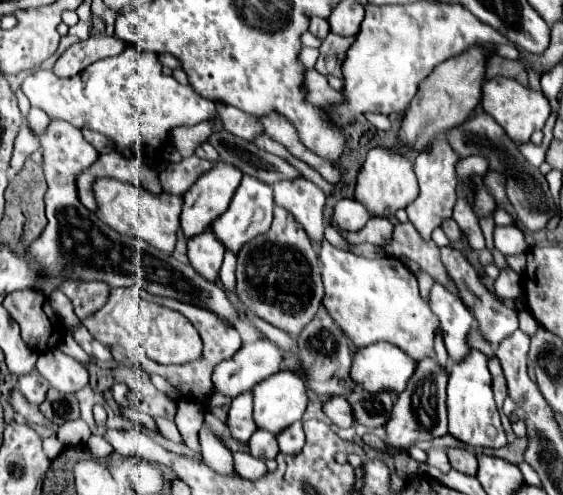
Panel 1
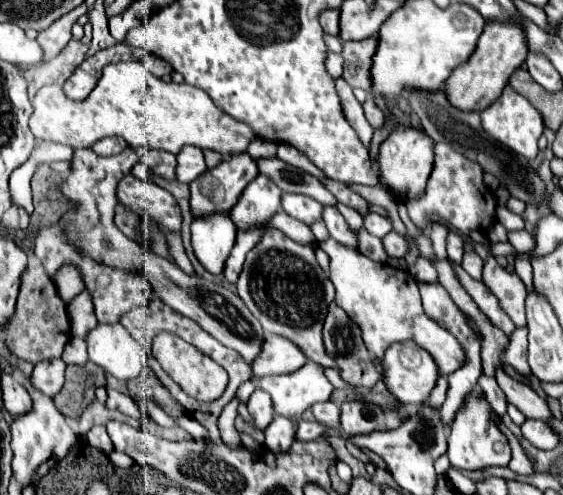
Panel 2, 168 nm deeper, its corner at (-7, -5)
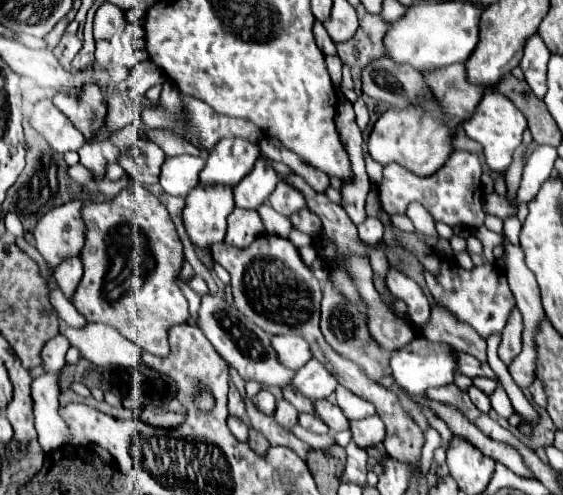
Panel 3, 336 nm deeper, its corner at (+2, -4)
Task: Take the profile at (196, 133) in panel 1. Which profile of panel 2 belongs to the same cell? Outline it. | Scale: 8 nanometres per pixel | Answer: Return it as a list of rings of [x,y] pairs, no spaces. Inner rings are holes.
[[[186,145],[178,153],[176,163],[176,181],[178,183],[192,183],[196,177],[200,177],[206,171],[206,163],[202,157],[202,149]]]

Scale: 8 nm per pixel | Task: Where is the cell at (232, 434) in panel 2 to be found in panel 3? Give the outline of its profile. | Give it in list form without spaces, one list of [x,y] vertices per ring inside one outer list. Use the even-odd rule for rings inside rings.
[[[309,360],[303,368],[295,372],[295,378],[289,382],[289,386],[311,400],[323,400],[335,392],[337,380],[327,372],[321,362]]]

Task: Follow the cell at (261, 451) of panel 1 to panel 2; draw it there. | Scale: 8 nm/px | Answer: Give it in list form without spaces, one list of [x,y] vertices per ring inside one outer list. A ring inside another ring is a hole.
[[[276,415],[274,421],[270,423],[270,427],[266,427],[264,435],[266,435],[266,449],[272,453],[280,453],[286,451],[294,441],[296,441],[296,423],[292,423],[290,419],[282,419],[282,415]]]

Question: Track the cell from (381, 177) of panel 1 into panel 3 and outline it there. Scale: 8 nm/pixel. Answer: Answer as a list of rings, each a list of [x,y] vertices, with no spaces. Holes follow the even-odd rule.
[[[451,64],[445,66],[443,70],[433,70],[433,74],[425,74],[425,80],[429,88],[435,94],[437,104],[429,104],[427,108],[431,110],[417,110],[417,108],[391,108],[387,110],[373,126],[373,132],[369,136],[369,154],[373,160],[379,164],[389,164],[397,162],[411,170],[413,174],[433,174],[439,170],[439,166],[451,156],[451,134],[455,126],[463,120],[467,120],[475,106],[477,100],[483,96],[483,88],[473,86],[465,80],[465,66],[463,64]]]

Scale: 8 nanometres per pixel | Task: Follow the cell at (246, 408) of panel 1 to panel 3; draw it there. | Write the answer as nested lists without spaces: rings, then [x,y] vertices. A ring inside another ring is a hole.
[[[261,388],[259,394],[253,396],[251,400],[253,400],[253,404],[257,406],[257,410],[263,412],[263,414],[267,414],[267,416],[271,416],[271,414],[275,412],[275,398],[273,398],[273,394],[271,394],[269,390],[265,390],[265,388]]]

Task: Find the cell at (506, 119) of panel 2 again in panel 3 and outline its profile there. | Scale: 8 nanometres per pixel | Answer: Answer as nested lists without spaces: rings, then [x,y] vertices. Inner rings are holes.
[[[495,88],[485,90],[473,116],[465,122],[467,136],[471,140],[477,140],[483,146],[485,162],[489,164],[491,170],[497,170],[497,172],[505,172],[509,168],[509,164],[513,160],[513,152],[521,144],[523,132],[527,130],[527,118],[523,116],[521,110],[515,110],[515,106],[511,106],[511,104],[513,102],[509,98],[505,98],[503,94],[499,94]]]

